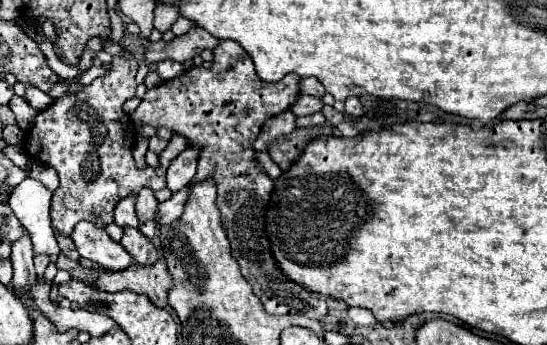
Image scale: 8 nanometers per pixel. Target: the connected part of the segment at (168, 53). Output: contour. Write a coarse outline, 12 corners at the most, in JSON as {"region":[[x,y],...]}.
{"region":[[191,28],[173,42],[153,42],[143,58],[187,62],[219,44],[209,32]]}

